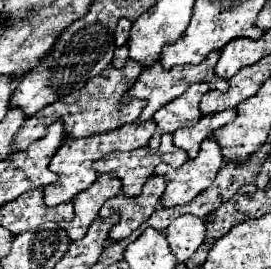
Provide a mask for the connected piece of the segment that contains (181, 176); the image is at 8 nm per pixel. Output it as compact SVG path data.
M206 138L196 158L186 160L180 168L170 168L168 164L158 164L156 172L166 176L166 190L162 194L162 206L188 204L194 196L204 192L216 178L216 172L224 164L222 150L214 138Z

